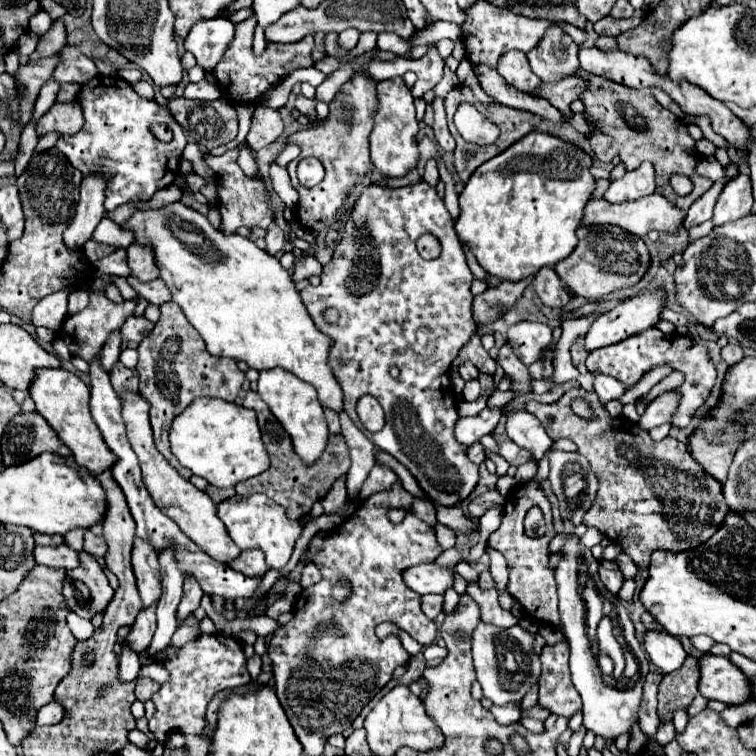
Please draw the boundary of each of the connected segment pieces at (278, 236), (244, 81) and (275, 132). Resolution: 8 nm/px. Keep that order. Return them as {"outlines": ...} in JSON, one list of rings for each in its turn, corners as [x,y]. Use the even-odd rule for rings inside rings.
{"outlines":[[[[272,222],[270,226],[268,226],[268,232],[266,232],[266,250],[270,252],[270,254],[276,254],[276,252],[280,252],[282,250],[282,246],[284,246],[284,242],[286,242],[286,232],[284,232],[284,228],[280,226],[280,224],[276,224],[276,222]]],[[[254,16],[242,20],[236,24],[236,36],[234,42],[230,46],[230,50],[226,50],[222,62],[218,62],[218,66],[214,68],[214,74],[218,78],[218,88],[222,92],[224,98],[228,98],[230,102],[238,104],[238,102],[256,102],[260,94],[264,94],[274,82],[282,80],[284,76],[288,76],[292,70],[298,68],[310,68],[314,66],[312,60],[312,50],[314,50],[314,38],[306,36],[300,42],[294,42],[290,46],[268,46],[266,52],[262,56],[254,56],[252,52],[252,36],[254,36]]],[[[256,106],[252,126],[246,136],[248,148],[260,150],[260,148],[272,144],[282,134],[282,128],[284,128],[284,124],[280,120],[278,110],[272,110],[266,106]]]]}

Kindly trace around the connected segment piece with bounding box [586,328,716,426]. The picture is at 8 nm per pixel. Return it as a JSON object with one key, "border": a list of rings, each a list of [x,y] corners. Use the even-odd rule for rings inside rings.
{"border":[[[648,328],[648,330],[642,330],[640,334],[628,336],[626,340],[622,340],[618,344],[598,348],[596,352],[590,352],[590,356],[586,360],[586,368],[590,372],[596,372],[596,374],[614,376],[614,378],[622,380],[624,384],[634,386],[642,378],[644,372],[648,372],[654,364],[662,364],[662,362],[676,362],[676,370],[684,372],[685,379],[683,383],[673,389],[681,397],[672,424],[686,426],[690,422],[690,416],[696,412],[696,408],[710,394],[710,388],[714,386],[714,380],[716,380],[716,370],[710,362],[710,356],[708,356],[706,348],[696,344],[692,338],[678,336],[678,334],[662,334],[658,328]]]}

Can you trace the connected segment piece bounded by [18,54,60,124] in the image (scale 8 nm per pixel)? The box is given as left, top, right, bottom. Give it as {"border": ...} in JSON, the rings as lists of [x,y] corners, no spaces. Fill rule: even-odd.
{"border":[[[54,54],[48,58],[38,58],[34,62],[30,60],[26,66],[20,66],[18,84],[20,84],[22,94],[24,94],[22,108],[20,108],[20,122],[22,124],[26,124],[30,120],[34,100],[36,100],[40,88],[46,84],[46,80],[52,76],[58,62],[60,62],[60,54]]]}

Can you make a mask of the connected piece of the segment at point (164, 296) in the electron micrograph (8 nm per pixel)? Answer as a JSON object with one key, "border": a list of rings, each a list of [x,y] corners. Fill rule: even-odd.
{"border":[[[128,276],[126,280],[128,280],[128,284],[138,292],[138,296],[140,296],[140,298],[146,298],[150,304],[160,306],[162,302],[168,302],[168,300],[170,300],[170,292],[166,290],[166,286],[164,286],[162,280],[152,280],[152,282],[146,282],[146,284],[138,282],[138,280],[132,278],[132,276]]]}

